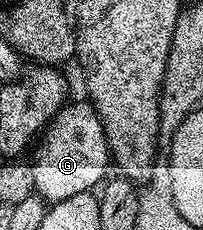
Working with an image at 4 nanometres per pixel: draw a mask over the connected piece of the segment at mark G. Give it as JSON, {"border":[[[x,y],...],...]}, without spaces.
{"border":[[[74,101],[65,104],[48,122],[35,146],[36,154],[30,158],[35,192],[48,203],[70,199],[70,195],[91,193],[109,176],[110,154],[102,119],[91,101]]]}

